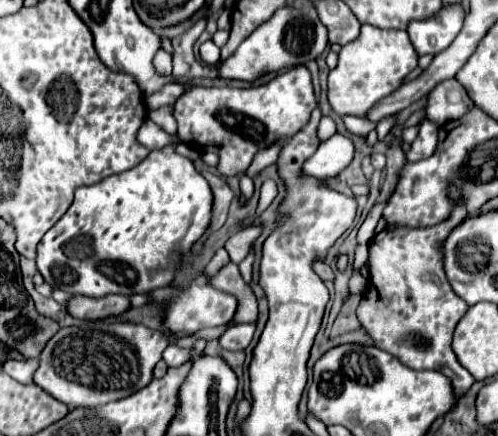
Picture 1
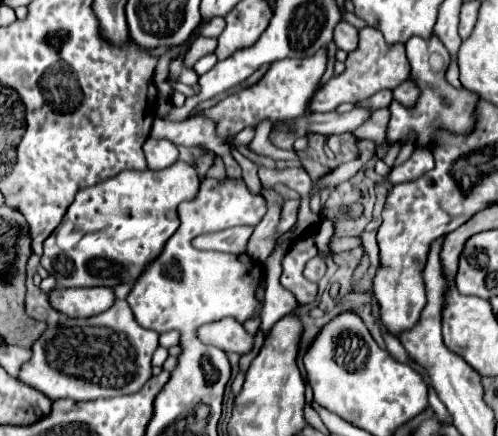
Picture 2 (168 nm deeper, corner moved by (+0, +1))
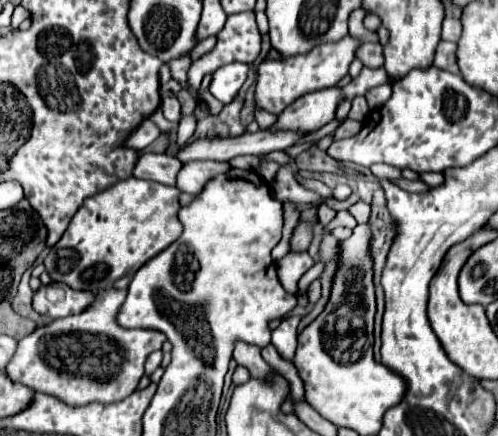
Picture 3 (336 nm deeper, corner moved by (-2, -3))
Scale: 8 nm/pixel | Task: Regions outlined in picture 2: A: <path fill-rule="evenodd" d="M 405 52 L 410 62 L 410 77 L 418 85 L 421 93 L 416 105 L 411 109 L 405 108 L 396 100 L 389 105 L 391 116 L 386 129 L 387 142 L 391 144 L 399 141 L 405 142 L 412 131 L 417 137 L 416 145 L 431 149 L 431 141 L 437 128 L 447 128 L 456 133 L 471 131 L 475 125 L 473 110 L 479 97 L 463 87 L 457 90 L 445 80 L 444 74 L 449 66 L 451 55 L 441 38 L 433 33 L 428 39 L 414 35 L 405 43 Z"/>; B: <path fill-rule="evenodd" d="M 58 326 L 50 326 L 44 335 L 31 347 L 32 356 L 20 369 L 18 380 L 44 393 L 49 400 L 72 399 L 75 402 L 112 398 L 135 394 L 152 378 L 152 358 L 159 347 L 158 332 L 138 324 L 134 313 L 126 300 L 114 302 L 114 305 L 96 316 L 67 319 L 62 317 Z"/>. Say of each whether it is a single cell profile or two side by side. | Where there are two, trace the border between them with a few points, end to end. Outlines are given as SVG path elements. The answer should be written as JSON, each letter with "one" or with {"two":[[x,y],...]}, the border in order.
{"A":"one","B":"one"}

